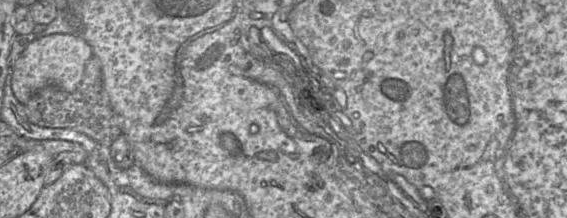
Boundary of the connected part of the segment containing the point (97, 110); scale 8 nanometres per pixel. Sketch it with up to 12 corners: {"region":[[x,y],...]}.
{"region":[[100,62],[73,92],[46,86],[25,112],[108,147],[122,134]]}

